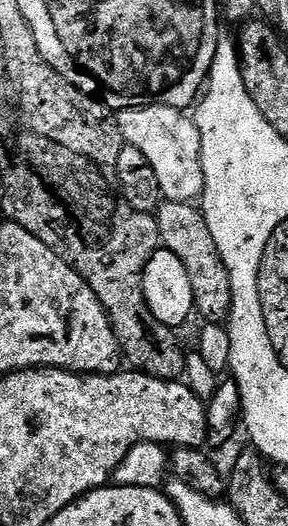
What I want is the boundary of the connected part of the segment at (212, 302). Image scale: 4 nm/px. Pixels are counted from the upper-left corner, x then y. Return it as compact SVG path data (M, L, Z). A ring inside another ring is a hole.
M163 202L157 209L157 219L162 247L168 252L175 252L189 270L195 294L195 308L211 316L207 318L226 317L231 310L231 278L217 250L217 242L213 242L213 234L202 211L191 202Z

